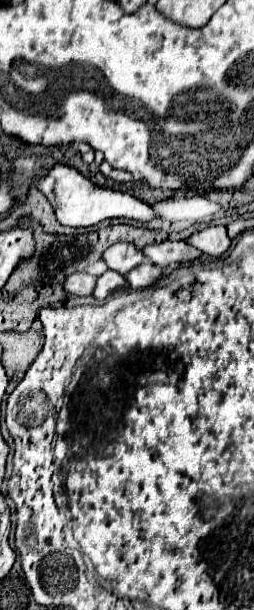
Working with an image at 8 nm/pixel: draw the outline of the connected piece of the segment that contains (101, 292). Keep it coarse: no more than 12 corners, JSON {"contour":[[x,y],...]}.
{"contour":[[105,271],[93,289],[103,301],[109,293],[129,289],[125,277]]}

